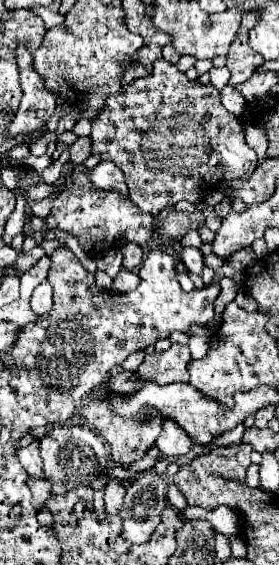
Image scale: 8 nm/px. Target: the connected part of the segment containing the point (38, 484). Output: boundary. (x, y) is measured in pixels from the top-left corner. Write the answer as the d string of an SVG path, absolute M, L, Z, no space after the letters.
M32 478L32 502L36 506L36 510L40 510L46 500L50 498L50 482L48 480L40 480L40 478Z

